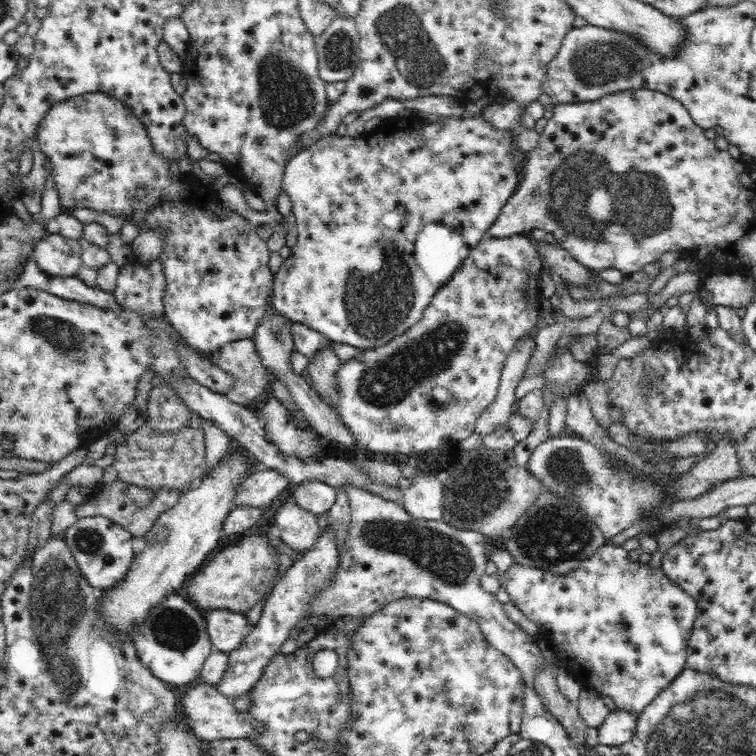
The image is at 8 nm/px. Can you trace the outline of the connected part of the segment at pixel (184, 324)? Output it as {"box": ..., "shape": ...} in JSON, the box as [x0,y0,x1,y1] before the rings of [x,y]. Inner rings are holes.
{"box":[37,92,272,353],"shape":[[[89,92],[86,95],[78,95],[62,102],[52,105],[44,119],[40,122],[37,129],[37,139],[39,140],[41,151],[49,158],[51,164],[51,175],[54,179],[59,201],[62,206],[69,210],[79,208],[92,208],[98,212],[108,212],[114,216],[119,216],[125,222],[135,224],[139,231],[150,230],[150,228],[159,228],[163,234],[163,249],[160,253],[160,261],[166,279],[166,288],[164,291],[163,305],[164,315],[169,324],[176,329],[182,339],[194,350],[202,350],[205,353],[214,353],[222,348],[225,344],[235,340],[244,338],[252,339],[253,333],[256,332],[256,326],[260,324],[264,314],[266,314],[266,296],[268,296],[268,288],[272,285],[272,275],[270,274],[269,251],[267,242],[258,235],[259,226],[251,224],[246,217],[226,208],[217,197],[217,193],[213,190],[212,184],[204,184],[196,179],[192,173],[172,173],[170,164],[165,162],[164,158],[159,158],[153,154],[152,146],[149,146],[148,133],[141,121],[133,115],[132,110],[118,100],[116,97],[103,92]]]}

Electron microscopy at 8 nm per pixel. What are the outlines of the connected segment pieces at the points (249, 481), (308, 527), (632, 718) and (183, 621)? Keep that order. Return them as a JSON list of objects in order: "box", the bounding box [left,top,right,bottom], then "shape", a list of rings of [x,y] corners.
[{"box":[236,464,293,510],"shape":[[[257,464],[237,491],[236,507],[258,507],[262,510],[269,508],[272,501],[289,487],[293,485],[287,474]]]},{"box":[274,502,321,555],"shape":[[[286,502],[274,517],[275,526],[280,529],[279,538],[296,553],[303,555],[312,550],[321,538],[316,515],[304,511],[296,502]]]},{"box":[597,709,639,747],"shape":[[[614,709],[597,728],[599,744],[620,747],[635,735],[639,713]]]},{"box":[131,593,212,685],"shape":[[[178,593],[162,598],[146,618],[134,623],[131,638],[142,664],[168,685],[194,682],[211,653],[212,641],[202,614]]]}]

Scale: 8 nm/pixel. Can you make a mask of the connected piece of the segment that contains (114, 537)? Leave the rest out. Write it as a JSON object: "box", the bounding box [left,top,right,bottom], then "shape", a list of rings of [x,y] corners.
{"box":[65,516,135,595],"shape":[[[90,516],[77,518],[76,524],[65,533],[68,549],[79,564],[79,569],[90,581],[96,595],[104,590],[112,590],[128,575],[128,570],[135,558],[132,549],[132,534],[111,518]]]}

